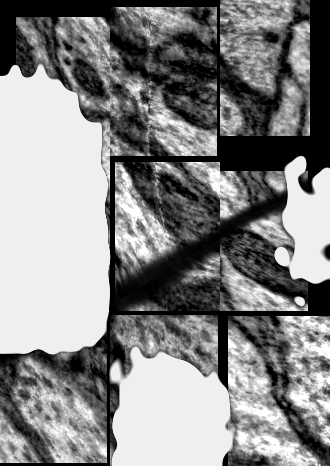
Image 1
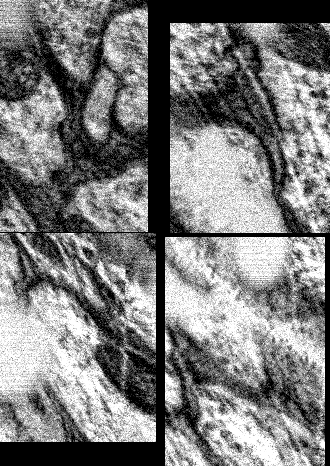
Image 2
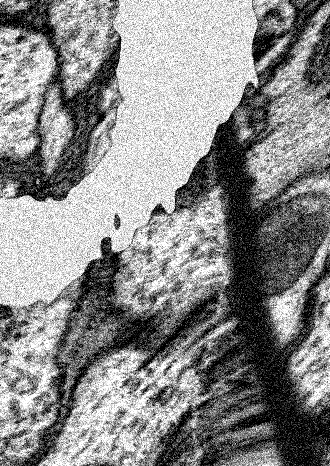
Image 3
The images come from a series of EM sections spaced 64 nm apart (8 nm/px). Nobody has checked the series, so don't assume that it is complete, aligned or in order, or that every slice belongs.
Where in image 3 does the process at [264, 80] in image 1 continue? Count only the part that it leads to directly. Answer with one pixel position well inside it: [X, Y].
[94, 7]

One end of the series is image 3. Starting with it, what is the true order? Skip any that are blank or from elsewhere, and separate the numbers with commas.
3, 1, 2

